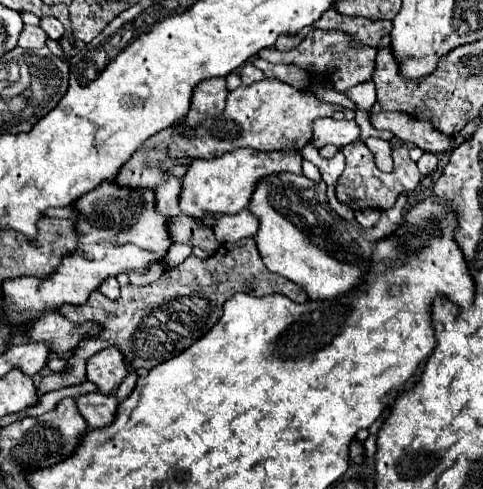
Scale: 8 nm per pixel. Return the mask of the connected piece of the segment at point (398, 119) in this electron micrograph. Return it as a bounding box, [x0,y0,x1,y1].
[370,112,454,152]

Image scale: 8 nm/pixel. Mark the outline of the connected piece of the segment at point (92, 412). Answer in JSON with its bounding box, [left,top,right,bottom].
[76,394,118,428]

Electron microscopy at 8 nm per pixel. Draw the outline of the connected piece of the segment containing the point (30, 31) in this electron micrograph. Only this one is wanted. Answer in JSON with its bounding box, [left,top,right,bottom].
[18,26,48,50]

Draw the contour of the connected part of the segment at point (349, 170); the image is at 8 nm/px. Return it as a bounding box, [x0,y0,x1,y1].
[336,140,422,210]

